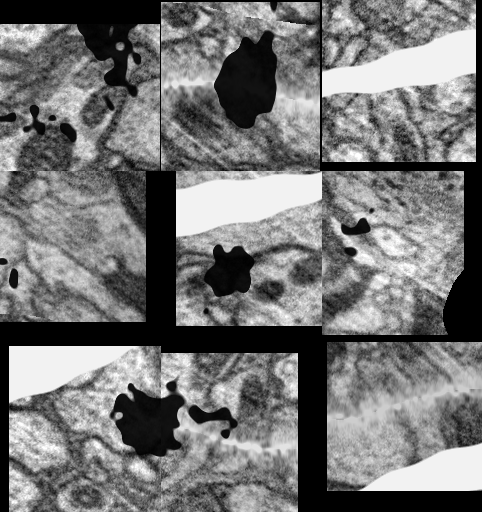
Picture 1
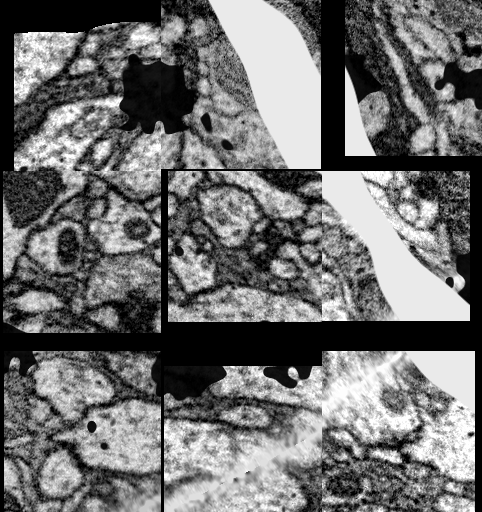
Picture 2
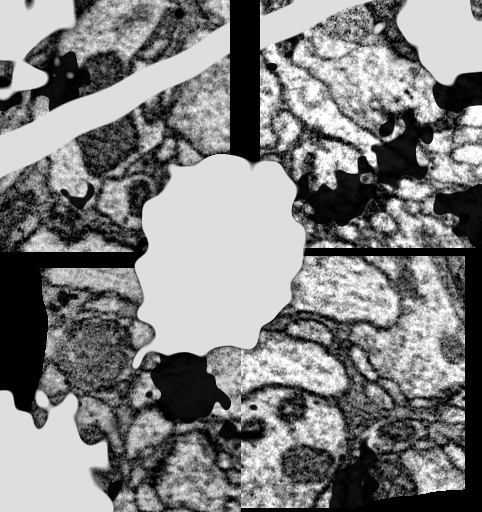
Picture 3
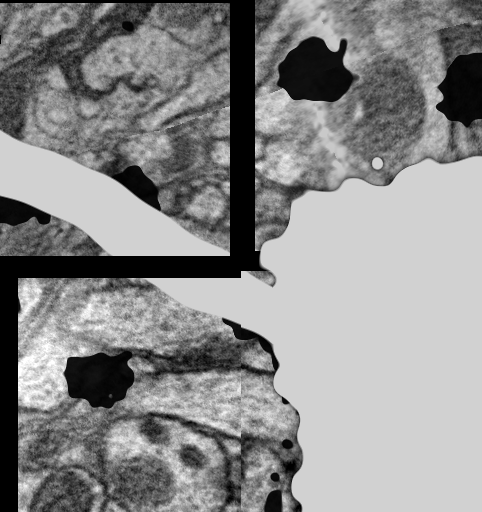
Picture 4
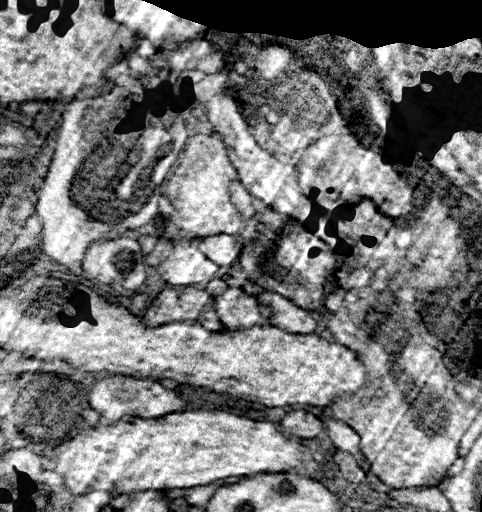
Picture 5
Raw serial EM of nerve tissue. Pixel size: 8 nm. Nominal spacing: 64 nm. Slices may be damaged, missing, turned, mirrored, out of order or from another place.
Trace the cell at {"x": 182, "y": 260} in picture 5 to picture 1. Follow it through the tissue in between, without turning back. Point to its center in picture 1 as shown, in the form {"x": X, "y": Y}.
{"x": 175, "y": 14}

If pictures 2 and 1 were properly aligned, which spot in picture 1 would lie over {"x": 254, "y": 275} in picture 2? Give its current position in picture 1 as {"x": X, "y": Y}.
{"x": 304, "y": 84}

